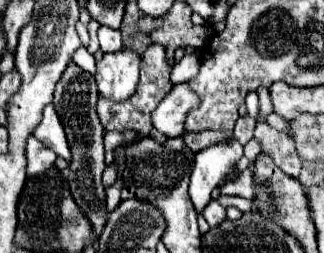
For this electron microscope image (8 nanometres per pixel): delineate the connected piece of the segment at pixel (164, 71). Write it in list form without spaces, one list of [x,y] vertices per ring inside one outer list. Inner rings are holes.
[[[150,44],[148,50],[142,54],[142,66],[140,66],[140,82],[132,98],[124,102],[108,102],[106,98],[100,98],[98,102],[98,114],[100,122],[104,124],[106,130],[118,130],[124,132],[126,128],[134,128],[140,132],[140,136],[148,136],[152,122],[150,122],[150,112],[160,104],[160,100],[172,90],[170,82],[170,66],[164,60],[164,46],[160,44]]]

